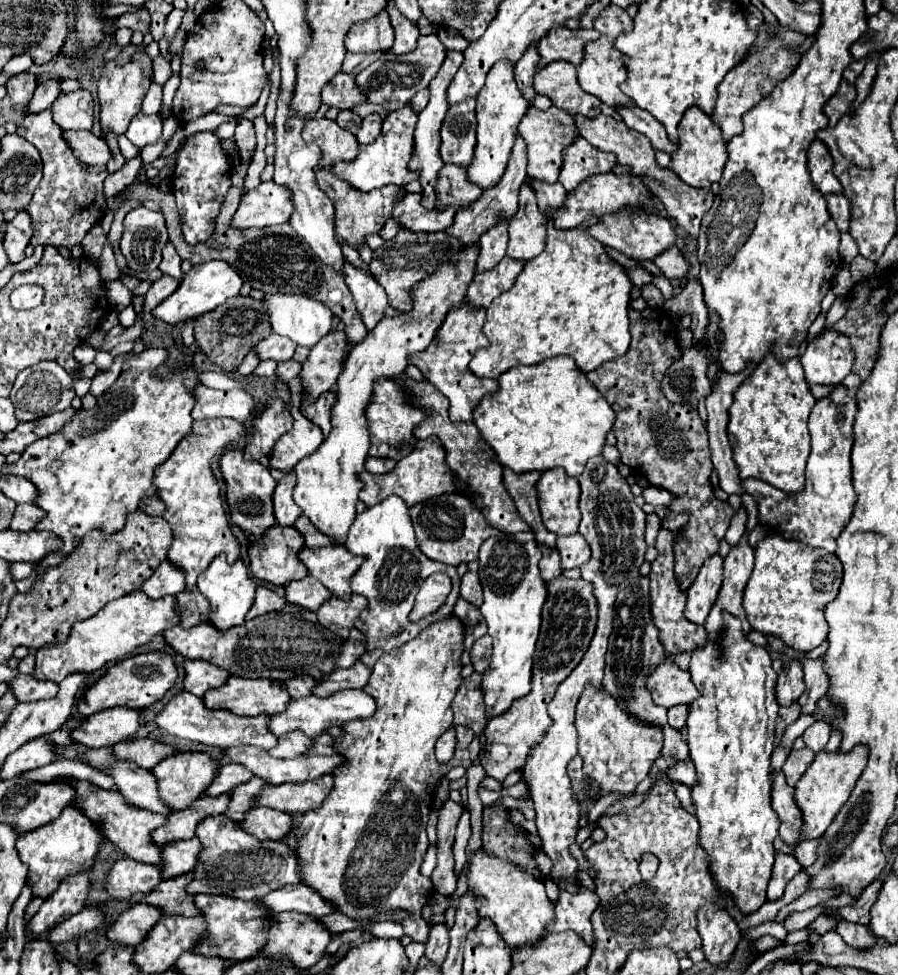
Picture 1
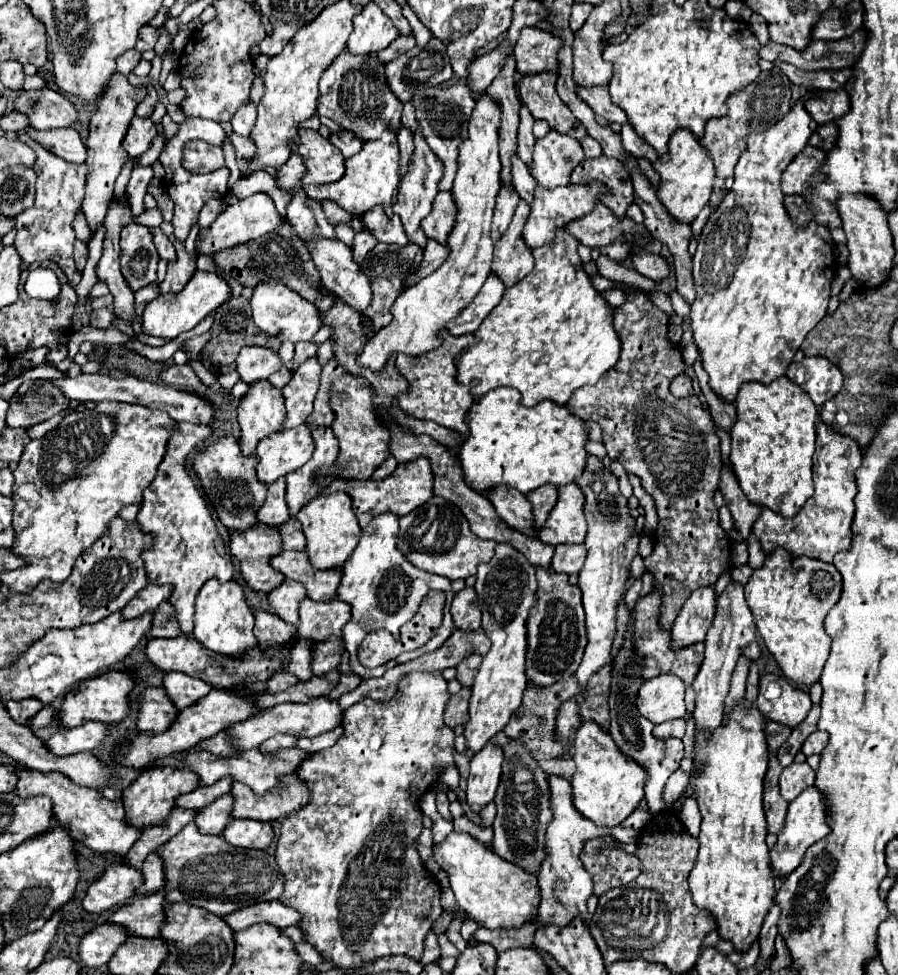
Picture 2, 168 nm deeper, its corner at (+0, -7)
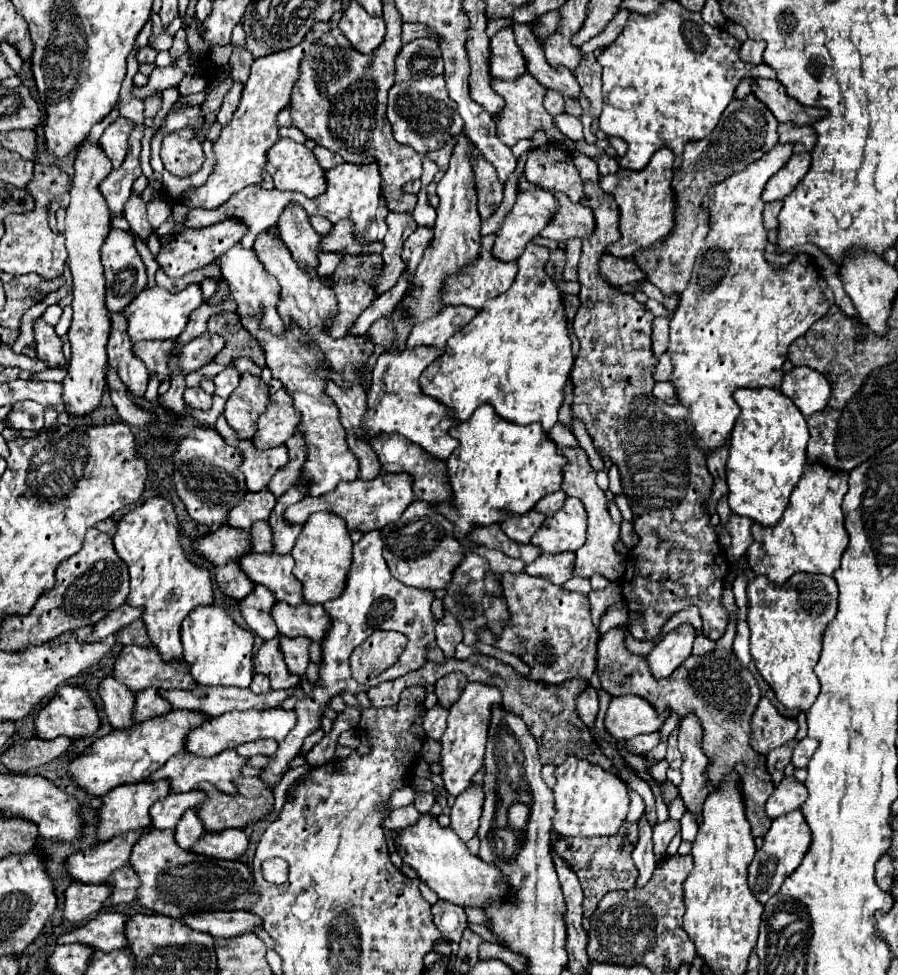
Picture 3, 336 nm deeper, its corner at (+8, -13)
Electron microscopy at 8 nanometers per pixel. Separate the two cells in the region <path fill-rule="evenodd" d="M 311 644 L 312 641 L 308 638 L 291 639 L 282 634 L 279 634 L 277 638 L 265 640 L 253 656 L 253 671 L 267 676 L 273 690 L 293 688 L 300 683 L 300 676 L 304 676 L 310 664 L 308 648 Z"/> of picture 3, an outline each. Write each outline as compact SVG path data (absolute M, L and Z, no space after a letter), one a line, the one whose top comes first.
M279 634L280 649L283 652L284 660L288 670L295 676L304 676L308 664L310 664L310 656L308 656L312 641L305 637L291 639L287 636Z
M280 637L265 640L253 656L253 671L270 679L273 690L293 688L300 683L300 676L291 674L280 649Z

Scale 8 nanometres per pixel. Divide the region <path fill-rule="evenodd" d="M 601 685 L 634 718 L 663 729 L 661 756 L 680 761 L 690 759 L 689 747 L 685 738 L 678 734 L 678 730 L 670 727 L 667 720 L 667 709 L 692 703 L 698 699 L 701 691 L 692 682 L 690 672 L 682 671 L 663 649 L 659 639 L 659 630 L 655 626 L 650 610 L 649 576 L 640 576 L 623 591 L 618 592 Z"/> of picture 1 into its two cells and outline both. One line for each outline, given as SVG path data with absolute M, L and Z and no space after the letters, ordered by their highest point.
M640 576L635 582L626 586L623 591L618 592L613 612L613 629L605 655L605 669L601 685L634 718L645 724L660 726L663 729L661 756L685 761L690 759L689 747L685 738L678 734L678 730L670 727L667 720L667 709L654 704L647 687L648 676L658 668L658 665L669 661L669 659L671 657L663 649L658 627L655 626L651 615L649 576Z
M671 659L658 665L648 676L647 687L652 701L665 709L692 703L701 695L689 671L682 671Z

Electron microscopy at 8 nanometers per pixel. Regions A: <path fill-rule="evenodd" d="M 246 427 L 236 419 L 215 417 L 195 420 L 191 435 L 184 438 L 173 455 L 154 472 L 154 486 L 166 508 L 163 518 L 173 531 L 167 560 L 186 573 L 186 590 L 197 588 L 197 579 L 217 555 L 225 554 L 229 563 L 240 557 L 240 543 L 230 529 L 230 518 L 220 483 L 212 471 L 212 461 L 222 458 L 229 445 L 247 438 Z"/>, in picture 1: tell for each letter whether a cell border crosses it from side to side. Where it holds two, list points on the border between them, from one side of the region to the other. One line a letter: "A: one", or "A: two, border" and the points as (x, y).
A: one

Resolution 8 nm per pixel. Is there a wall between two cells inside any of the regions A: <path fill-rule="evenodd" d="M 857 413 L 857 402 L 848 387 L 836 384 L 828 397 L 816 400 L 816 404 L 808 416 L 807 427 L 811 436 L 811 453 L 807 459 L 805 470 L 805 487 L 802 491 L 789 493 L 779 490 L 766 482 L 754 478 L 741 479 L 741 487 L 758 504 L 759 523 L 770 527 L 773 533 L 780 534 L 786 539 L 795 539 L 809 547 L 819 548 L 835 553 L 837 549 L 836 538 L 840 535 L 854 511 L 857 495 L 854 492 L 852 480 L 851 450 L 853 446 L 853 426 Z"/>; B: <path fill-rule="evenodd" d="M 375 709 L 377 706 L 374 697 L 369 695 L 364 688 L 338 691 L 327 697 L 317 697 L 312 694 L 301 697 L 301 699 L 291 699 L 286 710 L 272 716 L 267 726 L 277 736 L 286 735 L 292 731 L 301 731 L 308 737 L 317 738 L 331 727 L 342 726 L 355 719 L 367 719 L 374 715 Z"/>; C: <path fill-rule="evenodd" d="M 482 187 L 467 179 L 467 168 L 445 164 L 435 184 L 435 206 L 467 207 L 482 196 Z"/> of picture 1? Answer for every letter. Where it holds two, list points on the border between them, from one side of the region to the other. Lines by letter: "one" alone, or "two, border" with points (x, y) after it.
A: one
B: one
C: one

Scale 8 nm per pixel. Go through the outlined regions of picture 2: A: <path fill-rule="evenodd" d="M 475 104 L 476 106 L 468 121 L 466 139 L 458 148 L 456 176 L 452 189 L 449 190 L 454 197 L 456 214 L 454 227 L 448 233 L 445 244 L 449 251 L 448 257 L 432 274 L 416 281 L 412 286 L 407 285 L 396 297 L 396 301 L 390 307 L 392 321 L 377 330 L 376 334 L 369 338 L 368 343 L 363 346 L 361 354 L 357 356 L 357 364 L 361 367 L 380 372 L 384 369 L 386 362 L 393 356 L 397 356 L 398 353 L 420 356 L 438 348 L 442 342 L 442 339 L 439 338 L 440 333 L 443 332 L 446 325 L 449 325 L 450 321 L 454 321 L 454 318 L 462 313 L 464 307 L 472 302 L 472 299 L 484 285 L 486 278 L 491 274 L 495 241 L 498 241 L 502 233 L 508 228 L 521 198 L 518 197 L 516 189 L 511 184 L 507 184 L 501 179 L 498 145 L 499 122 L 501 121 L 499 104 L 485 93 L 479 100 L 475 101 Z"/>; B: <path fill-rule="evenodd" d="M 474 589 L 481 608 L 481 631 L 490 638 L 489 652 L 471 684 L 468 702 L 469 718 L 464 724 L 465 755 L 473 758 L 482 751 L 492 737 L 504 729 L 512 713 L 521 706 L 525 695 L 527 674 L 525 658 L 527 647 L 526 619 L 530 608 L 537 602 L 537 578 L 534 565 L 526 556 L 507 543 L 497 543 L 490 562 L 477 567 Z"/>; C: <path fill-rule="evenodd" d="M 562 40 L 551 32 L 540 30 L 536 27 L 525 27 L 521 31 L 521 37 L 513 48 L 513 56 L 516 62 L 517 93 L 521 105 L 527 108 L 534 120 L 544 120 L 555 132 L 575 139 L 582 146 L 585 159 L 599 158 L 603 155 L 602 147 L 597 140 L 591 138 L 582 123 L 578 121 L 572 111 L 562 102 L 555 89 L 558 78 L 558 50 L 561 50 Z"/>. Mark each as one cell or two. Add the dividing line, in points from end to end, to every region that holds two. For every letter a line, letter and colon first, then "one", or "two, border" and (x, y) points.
A: two, border (502, 180), (497, 190), (490, 222), (490, 236), (494, 241)
B: one
C: two, border (556, 72), (539, 71), (518, 76)

